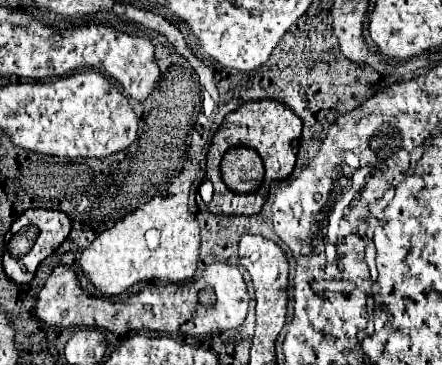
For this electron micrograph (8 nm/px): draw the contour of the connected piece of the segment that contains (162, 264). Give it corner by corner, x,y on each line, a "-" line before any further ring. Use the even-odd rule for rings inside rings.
190,159
186,163
186,169
170,183
170,187
162,193
152,197
146,205
140,209
132,211
126,215
122,221
114,223
110,229
100,233
80,255
80,271
86,277
88,283
92,283
102,295
114,297
132,287
138,281
150,281
150,279
160,279
168,283
182,283
190,281
196,275
198,269
198,249
200,249
200,227
194,215
188,211
188,191
192,187
192,181
196,179
200,171
200,159

